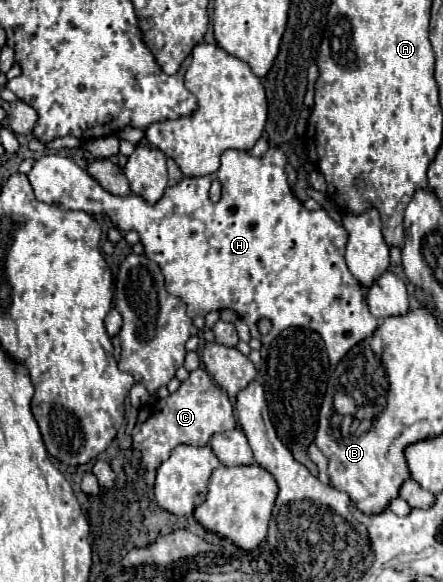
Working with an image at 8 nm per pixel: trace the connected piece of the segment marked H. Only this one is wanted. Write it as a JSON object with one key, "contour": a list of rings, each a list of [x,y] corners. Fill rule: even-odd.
{"contour":[[[270,147],[262,157],[228,149],[222,153],[222,165],[216,173],[204,177],[184,177],[178,185],[168,187],[166,195],[156,205],[146,203],[138,195],[116,197],[104,191],[88,171],[64,155],[42,155],[34,161],[28,179],[36,197],[44,203],[58,203],[62,209],[80,209],[92,215],[106,213],[122,233],[138,231],[146,257],[160,265],[168,293],[180,297],[188,305],[190,317],[232,309],[250,325],[252,337],[262,343],[274,341],[288,327],[306,327],[320,333],[330,355],[330,365],[336,365],[342,355],[354,347],[354,343],[374,333],[378,319],[370,315],[364,299],[364,287],[348,271],[344,261],[344,247],[348,239],[346,229],[326,211],[304,209],[286,181],[284,165],[286,155],[278,147]],[[212,179],[222,183],[222,199],[218,203],[212,203],[208,197]],[[260,319],[268,319],[272,323],[272,331],[268,335],[260,335]]]}

